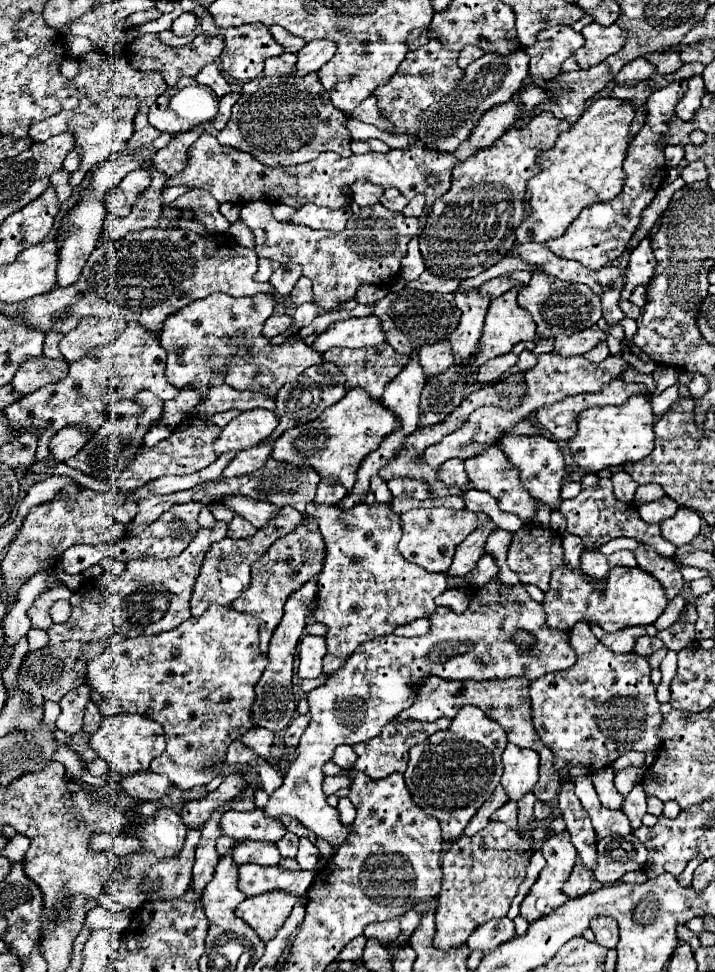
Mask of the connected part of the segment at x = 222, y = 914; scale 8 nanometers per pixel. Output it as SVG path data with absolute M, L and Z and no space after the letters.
M224 856L216 868L214 880L202 892L202 904L210 920L208 938L216 940L228 932L228 924L244 924L234 916L236 906L246 896L238 890L238 868L232 864L232 856Z

